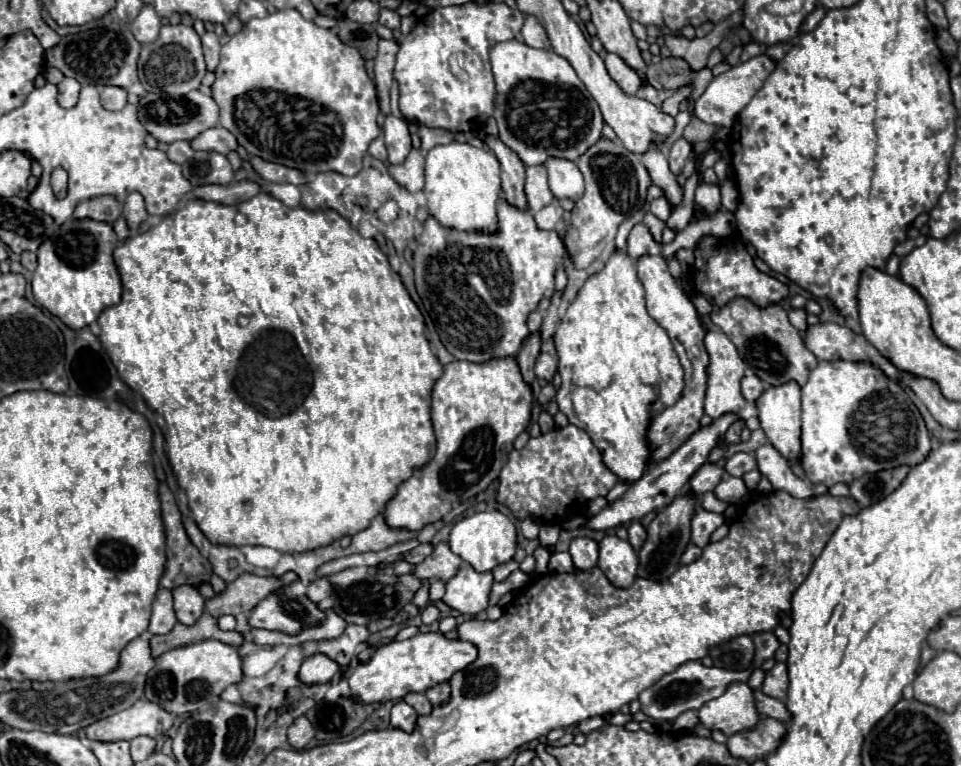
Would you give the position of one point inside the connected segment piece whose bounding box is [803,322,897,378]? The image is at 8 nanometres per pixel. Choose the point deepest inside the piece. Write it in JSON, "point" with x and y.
{"point":[827,341]}

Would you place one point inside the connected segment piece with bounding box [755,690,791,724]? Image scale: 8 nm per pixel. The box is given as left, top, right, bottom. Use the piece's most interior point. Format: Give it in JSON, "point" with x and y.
{"point":[768,706]}

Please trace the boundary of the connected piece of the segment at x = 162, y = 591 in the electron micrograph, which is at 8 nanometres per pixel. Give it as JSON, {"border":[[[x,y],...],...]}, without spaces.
{"border":[[[159,588],[157,598],[153,602],[149,632],[151,634],[169,634],[175,624],[177,624],[177,616],[173,610],[173,594],[167,588]]]}

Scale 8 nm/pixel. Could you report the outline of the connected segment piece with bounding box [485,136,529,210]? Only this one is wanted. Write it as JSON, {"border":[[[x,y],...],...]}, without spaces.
{"border":[[[487,136],[485,142],[495,152],[497,160],[501,164],[501,180],[503,180],[505,200],[519,210],[529,210],[527,196],[523,190],[525,188],[525,166],[523,166],[523,162],[499,138]]]}

